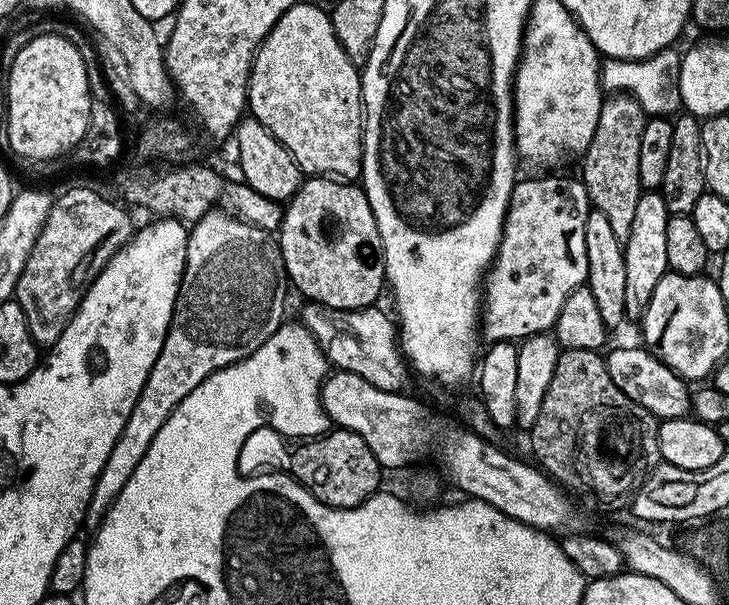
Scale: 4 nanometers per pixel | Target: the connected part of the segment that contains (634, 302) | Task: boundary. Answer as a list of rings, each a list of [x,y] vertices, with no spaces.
[[[659,190],[641,191],[638,206],[634,210],[634,222],[630,226],[630,238],[623,241],[626,258],[626,317],[643,317],[646,306],[650,306],[650,297],[654,286],[670,270],[666,258],[666,222],[669,210],[664,196]]]

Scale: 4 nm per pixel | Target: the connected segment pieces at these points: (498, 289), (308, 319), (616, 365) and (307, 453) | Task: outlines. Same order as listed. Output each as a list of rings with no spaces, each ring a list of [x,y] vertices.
[[[540,174],[537,180],[517,179],[504,216],[504,229],[496,259],[487,269],[482,285],[482,336],[485,341],[523,342],[536,332],[555,329],[562,302],[588,279],[586,262],[586,218],[590,211],[588,191],[583,179],[572,176]]]
[[[305,303],[302,323],[310,330],[318,346],[328,357],[329,365],[342,372],[353,372],[366,382],[387,392],[401,391],[410,377],[410,368],[400,351],[398,328],[393,317],[380,306],[370,308],[327,308],[324,304]]]
[[[643,346],[637,348],[616,348],[607,353],[606,363],[614,386],[626,394],[651,416],[660,420],[679,420],[687,417],[692,410],[692,392],[689,381],[683,380],[670,366],[666,366],[654,353]]]
[[[344,428],[329,430],[315,438],[308,438],[292,454],[291,473],[308,491],[331,508],[353,508],[363,504],[381,487],[382,469],[378,458],[358,434]]]

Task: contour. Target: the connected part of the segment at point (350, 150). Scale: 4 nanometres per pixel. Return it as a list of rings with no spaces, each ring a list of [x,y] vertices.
[[[298,2],[278,18],[252,59],[247,107],[270,134],[286,146],[296,159],[296,165],[305,173],[352,182],[360,176],[360,163],[364,157],[364,102],[360,77],[357,65],[346,58],[346,50],[342,50],[334,34],[331,15],[316,4]]]

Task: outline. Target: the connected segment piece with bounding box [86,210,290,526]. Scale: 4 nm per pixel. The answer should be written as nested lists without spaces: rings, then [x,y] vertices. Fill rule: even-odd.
[[[227,210],[208,212],[191,225],[184,273],[180,279],[180,289],[164,345],[158,354],[158,362],[154,362],[154,370],[150,370],[150,378],[146,378],[146,386],[142,386],[142,394],[134,410],[130,410],[130,418],[126,418],[122,434],[118,434],[118,442],[114,442],[114,450],[110,450],[110,458],[106,458],[106,466],[102,466],[102,474],[98,474],[86,517],[89,525],[92,523],[92,526],[99,526],[104,521],[108,508],[116,501],[118,494],[122,494],[126,482],[130,482],[146,450],[150,450],[154,434],[162,430],[166,418],[170,418],[182,398],[186,398],[186,394],[190,394],[190,390],[198,387],[210,374],[258,350],[258,346],[262,346],[262,342],[266,342],[266,338],[274,335],[280,325],[285,323],[284,287],[287,289],[289,284],[280,245],[273,233],[240,220]]]

